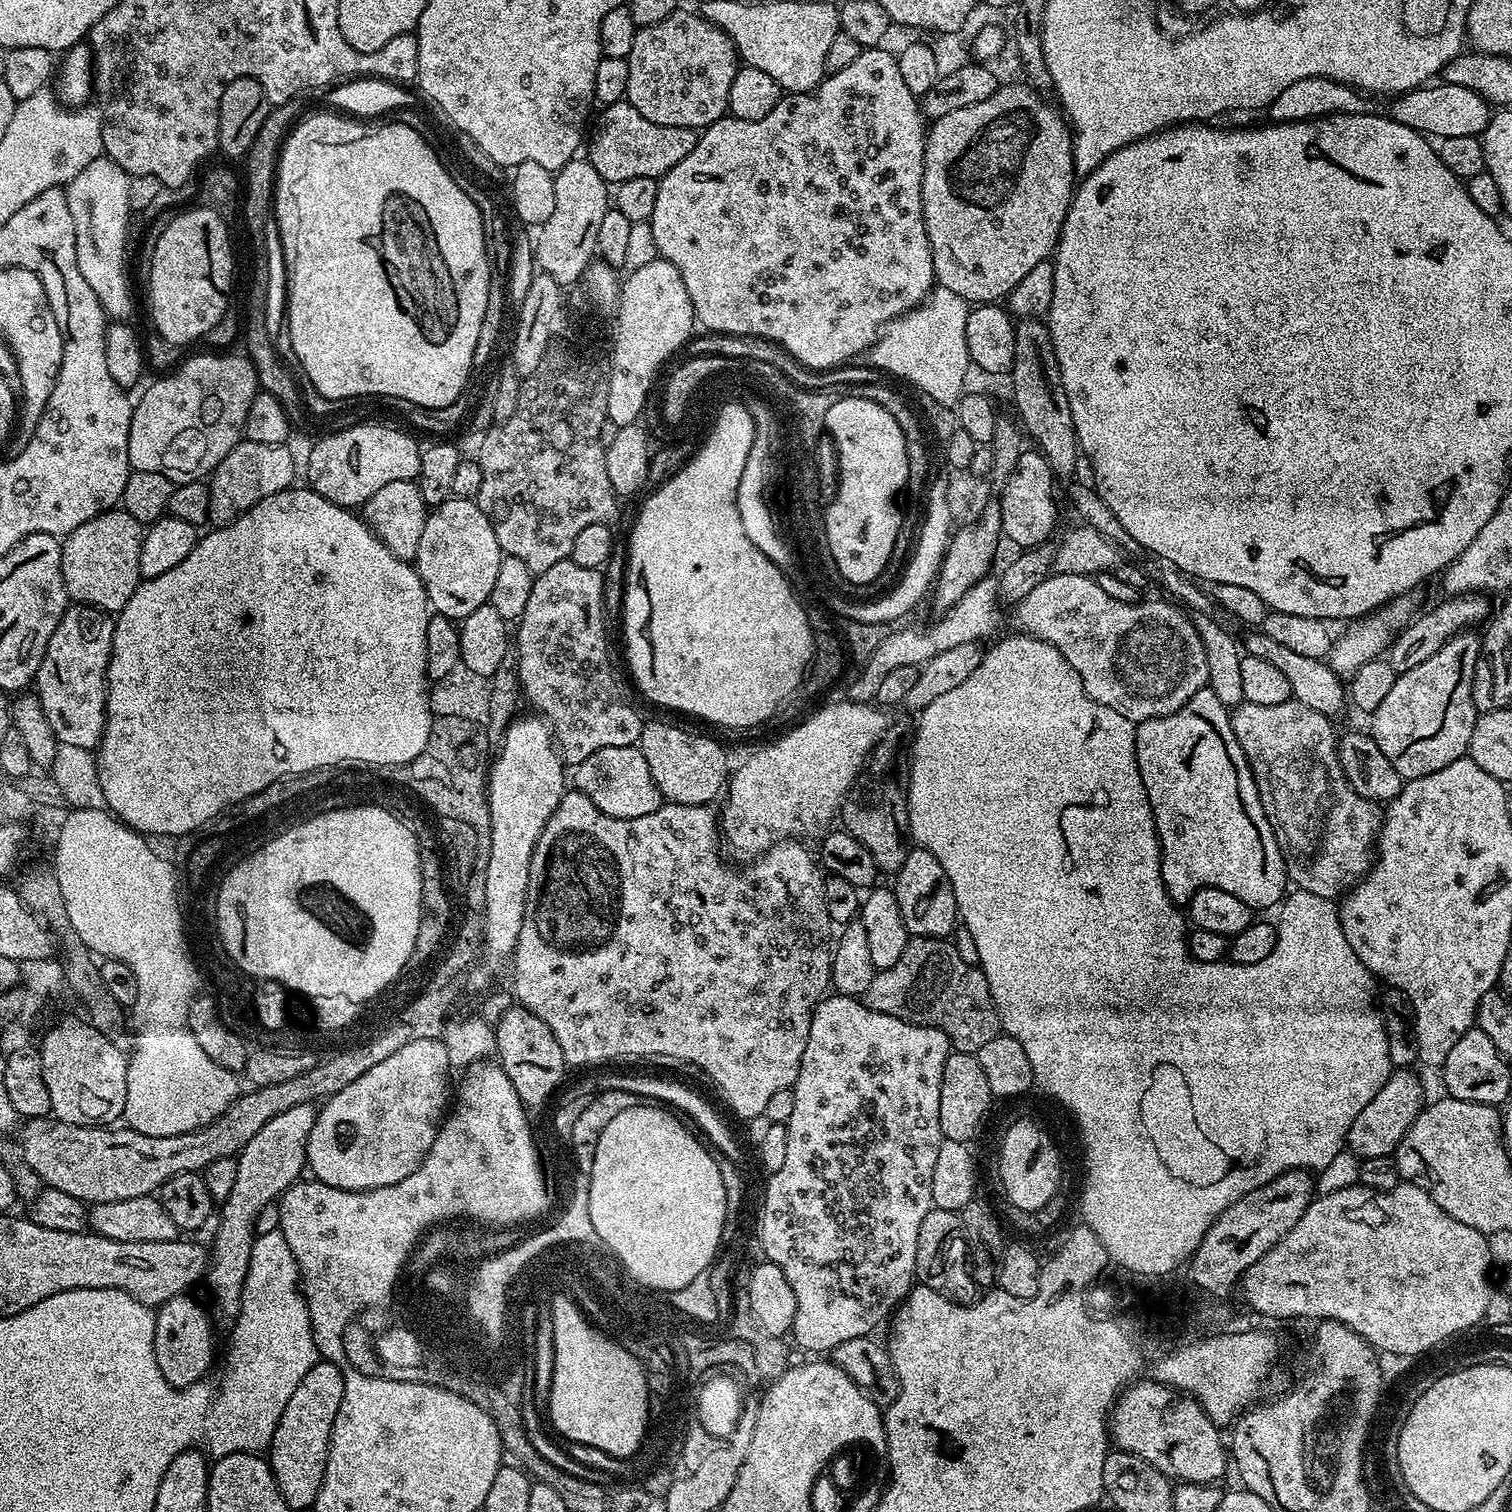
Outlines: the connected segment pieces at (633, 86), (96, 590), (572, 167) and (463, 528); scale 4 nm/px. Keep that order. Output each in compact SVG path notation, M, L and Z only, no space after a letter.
M677 10L662 22L637 27L627 58L630 82L626 100L650 122L703 130L728 112L730 85L742 61L721 28L692 12Z
M109 510L99 512L90 522L82 522L78 530L63 537L62 550L62 578L68 591L69 601L86 604L99 608L105 614L121 612L130 602L130 594L141 582L140 559L142 558L142 542L144 541L145 525L138 522L129 512L123 510Z
M574 158L566 162L566 166L562 166L560 171L555 173L555 177L554 210L550 218L546 218L546 222L539 225L537 232L540 233L535 233L534 236L535 267L540 272L550 274L550 278L554 278L554 282L558 282L561 286L568 286L568 284L576 286L584 279L584 271L596 256L598 229L610 207L610 185L603 180L597 170L594 170L594 166L586 158Z
M450 498L429 511L414 567L428 595L431 611L447 620L463 622L478 606L491 601L501 559L494 526L490 526L490 518L482 514L476 501Z

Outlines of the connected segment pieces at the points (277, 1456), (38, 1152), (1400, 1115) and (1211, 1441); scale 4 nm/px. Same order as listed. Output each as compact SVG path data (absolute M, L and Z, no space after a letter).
M329 1360L317 1362L302 1377L302 1382L298 1382L294 1394L290 1394L290 1402L286 1402L286 1410L282 1410L278 1430L274 1430L272 1445L266 1449L266 1459L272 1465L276 1485L290 1510L311 1509L318 1498L318 1490L322 1490L330 1434L338 1406L342 1406L344 1373L345 1369L341 1365L331 1364Z
M389 1023L383 1030L377 1031L377 1036L373 1040L368 1040L365 1044L360 1044L357 1048L348 1048L345 1052L340 1052L337 1056L332 1056L328 1061L317 1062L313 1068L306 1070L306 1074L298 1074L298 1078L289 1078L287 1082L278 1082L274 1086L256 1088L245 1094L237 1095L236 1099L228 1105L227 1110L218 1119L199 1128L197 1132L187 1132L186 1134L174 1134L173 1136L151 1136L136 1132L127 1126L101 1126L98 1128L83 1128L77 1124L67 1124L55 1118L45 1118L42 1120L24 1120L20 1132L20 1156L23 1163L40 1175L41 1181L47 1187L66 1190L66 1194L78 1198L86 1206L93 1204L105 1204L106 1202L126 1202L126 1198L142 1198L159 1193L160 1188L174 1174L183 1172L203 1173L210 1162L218 1158L227 1156L235 1157L252 1138L266 1126L272 1118L283 1111L290 1110L299 1104L309 1102L323 1102L328 1097L338 1094L338 1090L346 1090L354 1078L362 1078L366 1070L373 1066L378 1066L378 1062L386 1062L390 1054L395 1054L406 1046L414 1037L414 1028L410 1025L400 1025Z
M1412 1070L1393 1071L1386 1086L1382 1086L1382 1090L1378 1090L1378 1094L1374 1094L1370 1103L1358 1113L1358 1118L1354 1118L1354 1126L1350 1126L1346 1133L1347 1151L1352 1151L1357 1161L1393 1155L1406 1130L1410 1130L1414 1118L1418 1118L1425 1106L1424 1088Z
M1140 1378L1128 1385L1123 1392L1120 1393L1119 1400L1116 1401L1116 1406L1112 1410L1110 1417L1110 1440L1119 1451L1129 1452L1138 1458L1142 1458L1146 1462L1150 1462L1150 1466L1154 1466L1163 1476L1167 1476L1176 1482L1185 1484L1216 1484L1224 1476L1224 1471L1230 1468L1230 1452L1226 1447L1226 1440L1220 1437L1221 1429L1214 1421L1208 1417L1206 1410L1198 1403L1194 1397L1188 1395L1187 1392L1179 1392L1177 1388L1168 1388L1164 1384L1158 1383L1157 1380L1151 1378Z

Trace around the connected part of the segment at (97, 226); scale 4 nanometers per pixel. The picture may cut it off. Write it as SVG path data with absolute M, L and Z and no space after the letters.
M101 155L82 174L66 185L70 218L74 218L78 270L94 294L102 302L105 313L113 321L124 322L132 312L132 284L126 274L126 258L130 241L128 238L128 181L130 177L118 162Z

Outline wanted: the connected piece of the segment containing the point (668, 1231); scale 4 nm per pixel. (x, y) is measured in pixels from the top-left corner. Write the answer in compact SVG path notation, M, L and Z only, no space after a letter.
M641 1102L630 1106L630 1110L622 1110L622 1114L617 1114L596 1147L596 1177L592 1179L594 1198L592 1220L596 1220L596 1229L600 1231L600 1236L604 1236L604 1240L608 1240L608 1244L612 1244L612 1248L616 1248L616 1252L620 1252L623 1264L628 1264L629 1270L636 1272L639 1280L648 1280L648 1284L660 1288L676 1288L676 1284L684 1284L684 1280L692 1280L692 1276L696 1276L696 1272L704 1268L708 1256L712 1256L716 1235L724 1235L720 1230L720 1216L724 1216L724 1192L720 1192L720 1179L725 1176L725 1173L716 1165L717 1157L703 1143L700 1145L696 1141L697 1133L688 1132L687 1127L689 1128L689 1125L667 1107L657 1106L652 1102Z

